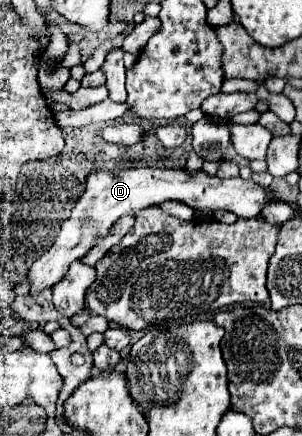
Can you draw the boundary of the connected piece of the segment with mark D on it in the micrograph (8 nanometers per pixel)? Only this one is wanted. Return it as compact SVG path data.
M122 169L122 171L100 171L92 173L86 179L86 191L78 199L72 217L62 223L56 243L32 265L30 269L30 293L38 295L42 289L52 287L52 283L64 277L70 263L84 257L100 239L104 239L110 227L126 213L138 213L140 209L160 205L166 199L178 199L196 211L216 211L226 209L238 217L250 219L258 217L262 207L268 205L274 197L270 189L260 187L254 181L246 179L220 179L200 175L188 175L184 169Z

